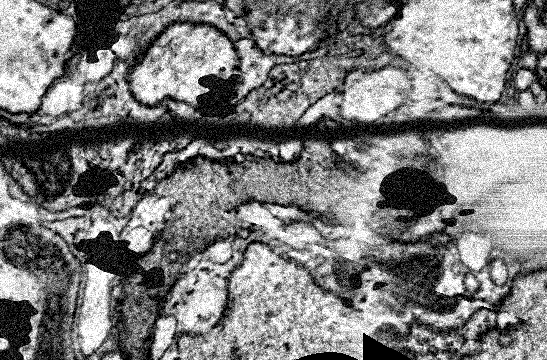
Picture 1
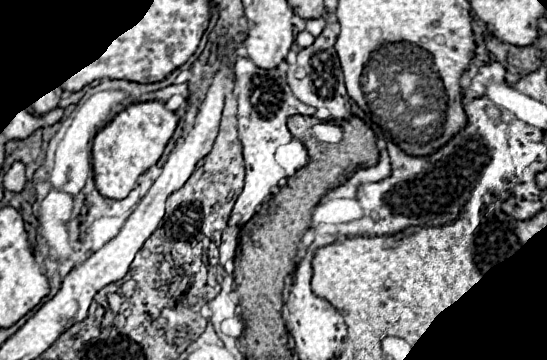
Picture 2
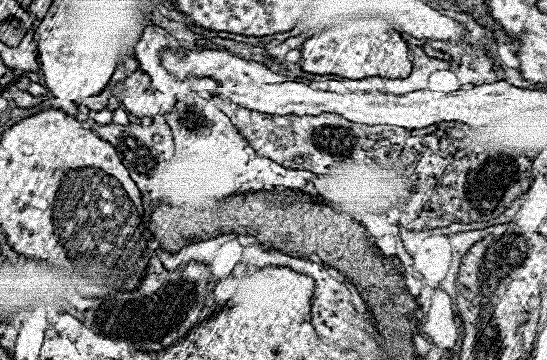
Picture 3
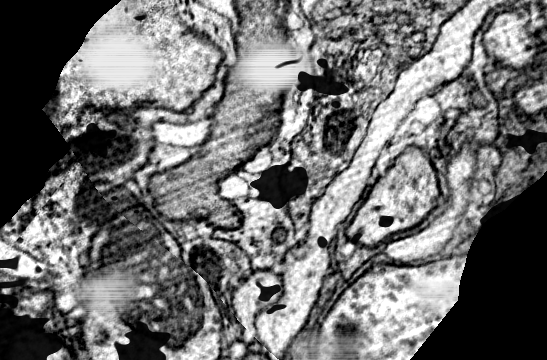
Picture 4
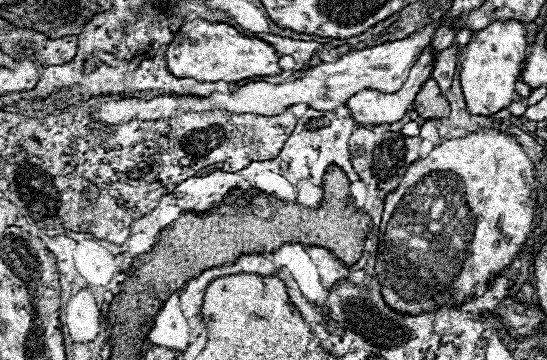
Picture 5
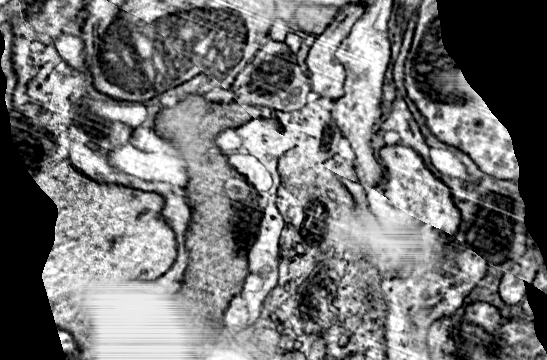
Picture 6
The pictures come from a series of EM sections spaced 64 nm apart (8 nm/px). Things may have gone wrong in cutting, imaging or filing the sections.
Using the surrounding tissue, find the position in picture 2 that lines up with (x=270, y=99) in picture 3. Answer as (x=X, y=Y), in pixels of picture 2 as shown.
(x=200, y=141)

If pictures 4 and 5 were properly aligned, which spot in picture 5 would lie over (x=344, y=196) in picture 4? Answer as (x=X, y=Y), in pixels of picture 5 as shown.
(x=244, y=95)

